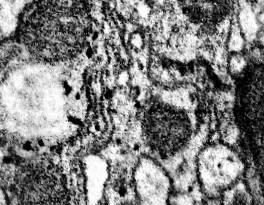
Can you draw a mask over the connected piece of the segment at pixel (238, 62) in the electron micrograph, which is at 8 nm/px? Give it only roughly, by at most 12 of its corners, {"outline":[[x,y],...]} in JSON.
{"outline":[[244,54],[230,56],[230,74],[242,74],[248,66]]}

